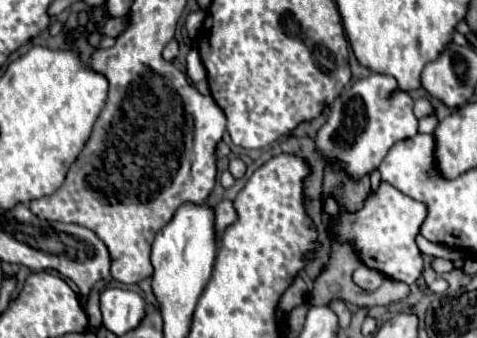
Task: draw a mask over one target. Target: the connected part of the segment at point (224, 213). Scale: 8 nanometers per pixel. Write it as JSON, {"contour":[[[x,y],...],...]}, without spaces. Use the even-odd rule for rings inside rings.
{"contour":[[[222,200],[218,206],[216,206],[216,234],[220,238],[222,230],[226,226],[230,226],[232,222],[236,220],[236,212],[234,212],[234,206],[230,200]]]}

